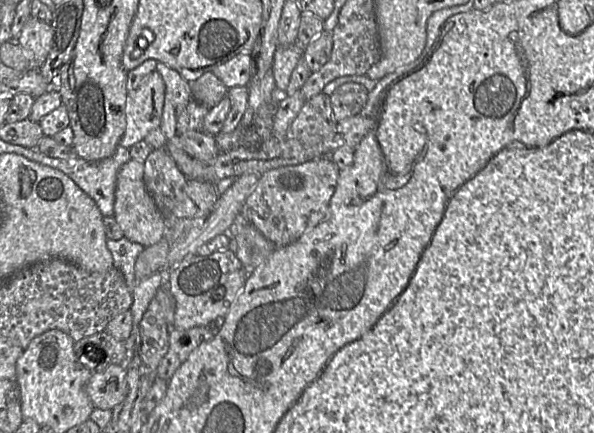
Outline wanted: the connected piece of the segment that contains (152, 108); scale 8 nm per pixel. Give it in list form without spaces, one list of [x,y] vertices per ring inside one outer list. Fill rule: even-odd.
[[[155,71],[144,78],[141,85],[134,92],[128,93],[125,106],[126,129],[119,145],[129,149],[137,142],[143,141],[147,134],[159,128],[165,99],[165,83],[161,75]]]

